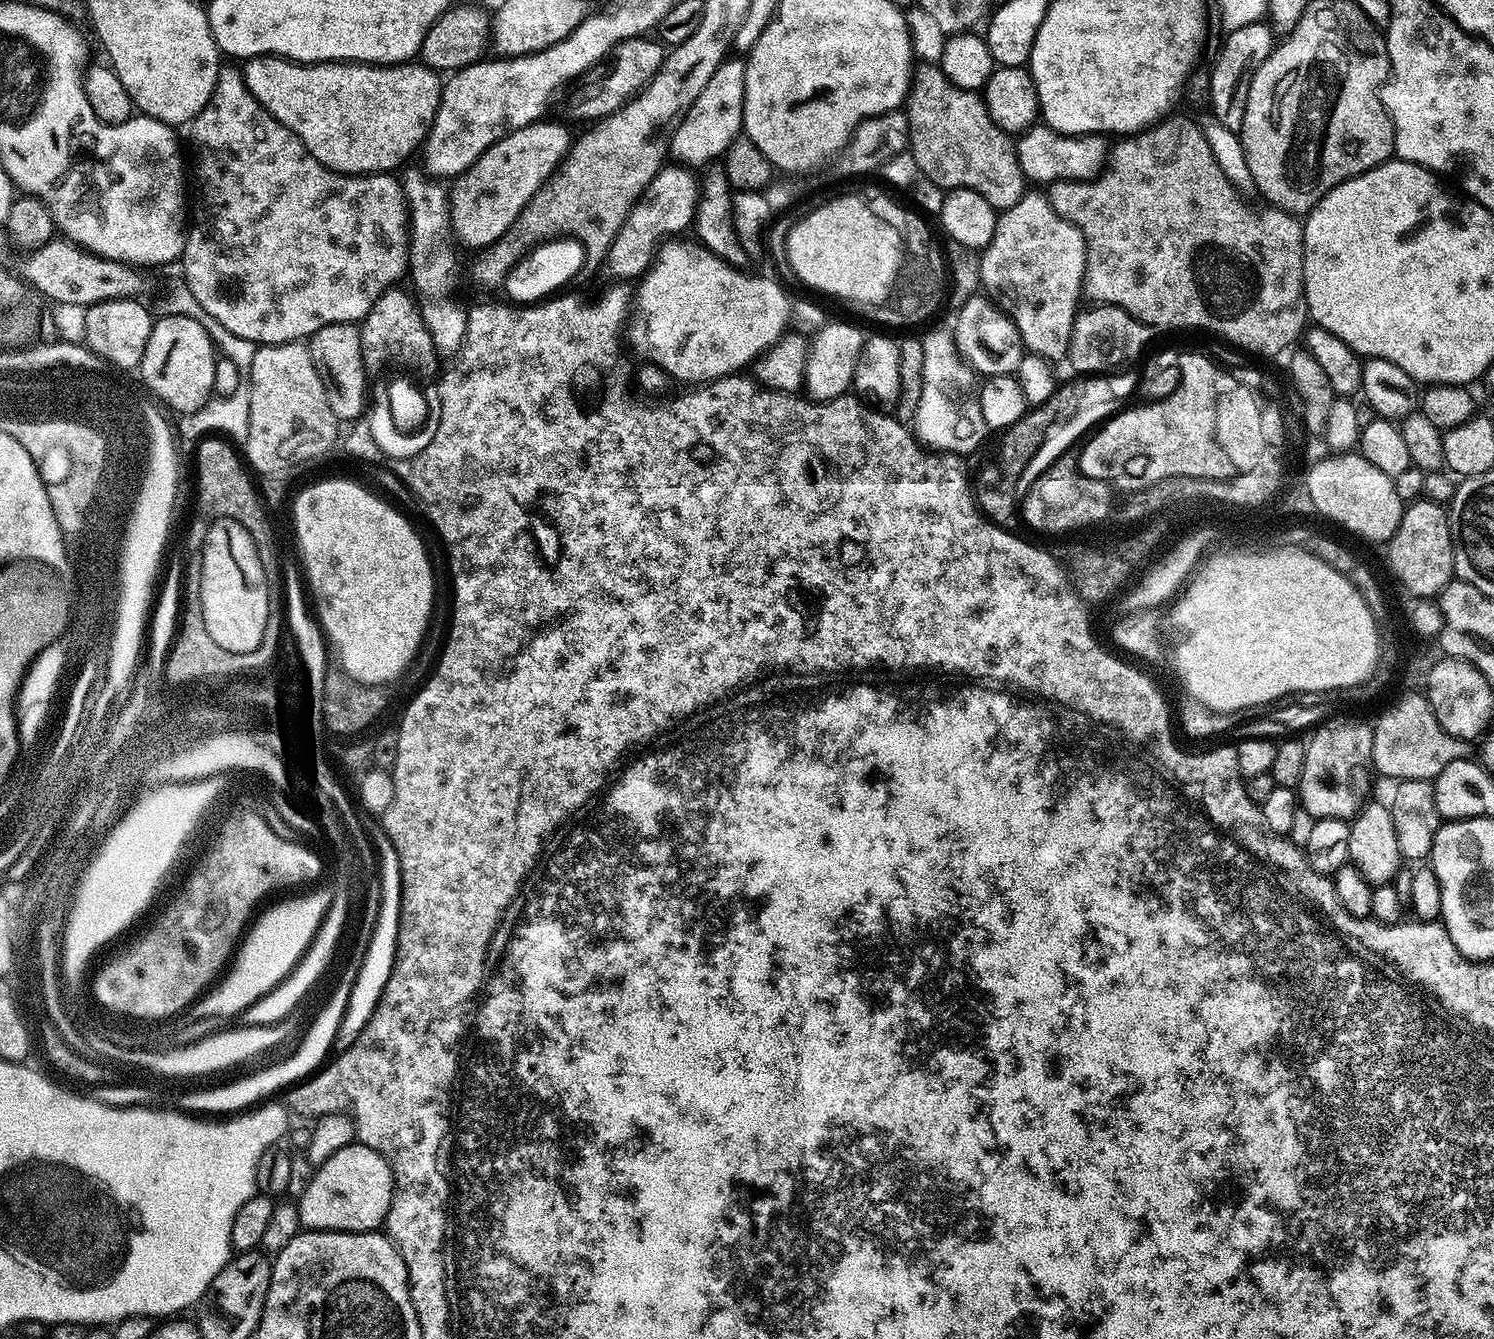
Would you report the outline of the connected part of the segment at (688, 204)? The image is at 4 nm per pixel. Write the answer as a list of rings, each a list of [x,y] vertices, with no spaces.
[[[665,166],[659,174],[648,183],[647,190],[640,195],[636,205],[630,209],[622,222],[618,234],[608,251],[606,269],[620,280],[639,278],[648,270],[658,245],[669,234],[680,234],[684,227],[693,223],[698,193],[698,180],[684,166]]]

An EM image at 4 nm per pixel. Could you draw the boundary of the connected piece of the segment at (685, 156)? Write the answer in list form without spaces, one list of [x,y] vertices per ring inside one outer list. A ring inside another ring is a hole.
[[[725,58],[714,70],[710,82],[706,82],[702,94],[694,98],[690,110],[680,119],[676,131],[670,141],[670,156],[673,161],[683,162],[693,169],[703,169],[713,162],[719,161],[724,151],[741,135],[744,126],[744,83],[746,70],[744,60]],[[685,160],[685,161],[684,161]],[[693,164],[693,165],[692,165]],[[696,167],[696,168],[695,168]]]

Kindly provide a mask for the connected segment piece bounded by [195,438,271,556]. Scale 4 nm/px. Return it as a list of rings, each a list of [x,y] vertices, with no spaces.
[[[204,438],[195,445],[196,448],[196,508],[207,518],[227,518],[247,523],[247,530],[255,535],[256,548],[262,556],[271,551],[269,539],[261,533],[258,521],[256,499],[252,496],[252,488],[248,488],[248,480],[244,476],[249,469],[240,472],[245,464],[241,453],[231,448],[233,445],[224,438]]]

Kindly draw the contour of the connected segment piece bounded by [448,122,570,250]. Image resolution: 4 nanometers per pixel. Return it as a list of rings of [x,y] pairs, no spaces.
[[[527,124],[490,146],[465,172],[451,181],[448,197],[451,231],[471,250],[500,240],[534,194],[568,154],[570,135],[560,124]]]

